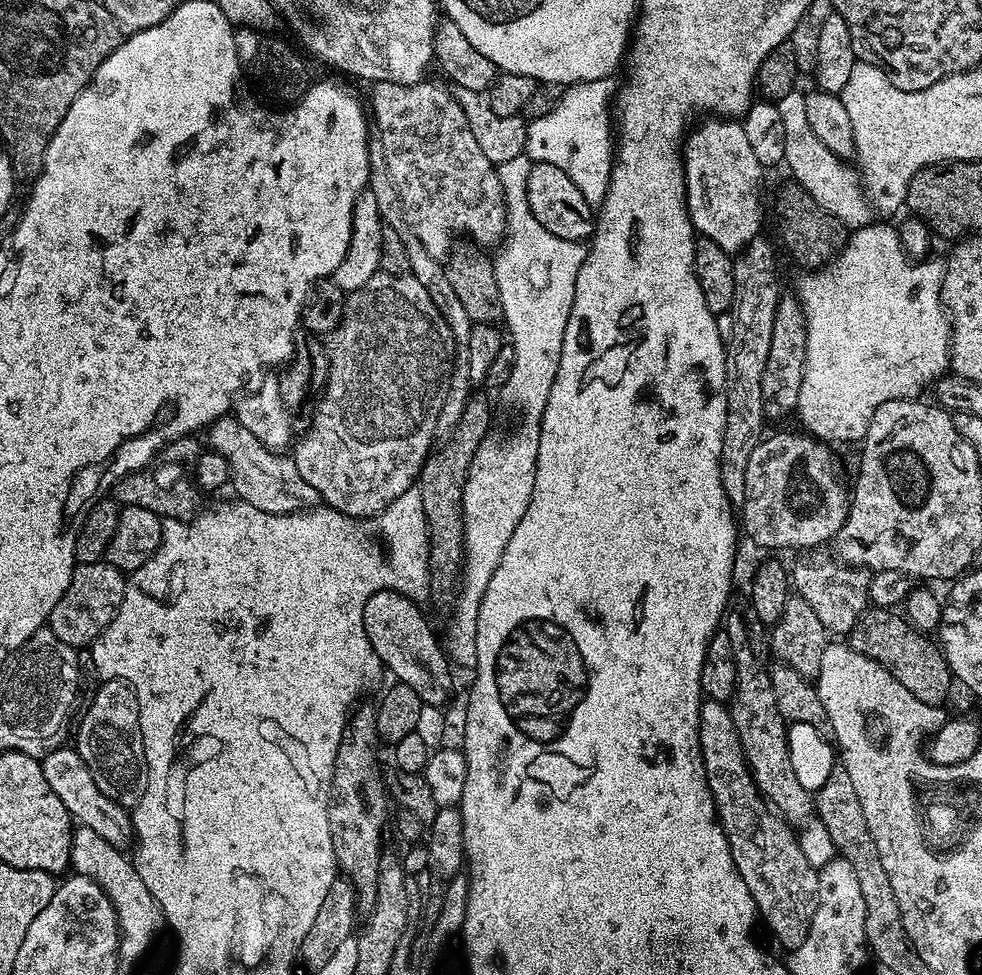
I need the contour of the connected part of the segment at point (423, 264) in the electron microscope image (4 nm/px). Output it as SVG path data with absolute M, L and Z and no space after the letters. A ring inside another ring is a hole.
M378 136L369 139L368 165L368 191L374 194L374 198L377 199L380 217L402 239L402 246L405 247L406 254L409 255L411 273L418 278L418 282L422 283L422 286L425 286L426 292L430 295L430 300L434 302L435 309L441 314L443 321L450 328L451 336L455 339L455 360L452 363L451 376L443 394L442 406L440 407L438 422L436 423L437 429L450 430L458 424L462 411L465 410L466 402L474 390L474 385L470 378L470 365L468 364L468 347L470 346L470 330L472 329L473 321L466 313L454 289L449 286L441 263L429 254L429 251L419 241L418 236L404 223L404 207L401 204L401 199L398 198L397 190L394 189L393 180L389 176L388 167L385 164L385 151L382 150L381 140Z

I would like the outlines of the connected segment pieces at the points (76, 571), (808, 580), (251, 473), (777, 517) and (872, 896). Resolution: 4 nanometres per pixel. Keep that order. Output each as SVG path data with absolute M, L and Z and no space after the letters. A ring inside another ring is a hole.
M105 562L77 564L72 569L70 586L66 586L66 594L58 598L58 606L54 606L48 615L47 627L51 628L62 642L77 650L87 649L110 626L110 622L118 614L124 597L125 573L114 565Z
M839 559L804 560L801 564L791 565L790 583L799 596L810 602L814 614L818 614L818 622L822 622L824 631L851 633L856 628L859 618L869 607L869 586L872 581L867 568L854 568Z
M229 414L215 420L208 425L206 435L207 447L226 458L232 479L230 488L236 491L233 493L250 506L270 514L286 514L321 503L318 490L314 490L314 486L310 486L302 478L302 474L298 474L295 459L288 454L271 452L266 446L262 446L262 442L258 442L258 438L254 438L254 434L246 430L246 426L236 421L235 415Z
M780 432L777 436L772 434L765 435L760 444L754 450L754 454L750 454L750 462L746 466L746 490L744 491L744 503L742 511L744 511L744 524L742 520L742 528L748 531L748 536L760 548L812 548L815 544L824 544L833 539L836 533L844 527L846 518L848 517L848 505L850 503L850 492L846 487L840 485L840 480L836 477L836 468L832 465L832 452L827 443L821 442L811 435L799 434L792 432Z
M836 764L819 790L815 791L813 799L815 815L823 822L832 837L837 855L844 858L852 865L860 891L864 897L865 920L901 920L901 908L894 897L893 886L890 884L889 875L882 866L881 855L878 854L877 844L872 839L866 818L862 811L862 804L858 801L854 784L850 774L846 773L843 765Z

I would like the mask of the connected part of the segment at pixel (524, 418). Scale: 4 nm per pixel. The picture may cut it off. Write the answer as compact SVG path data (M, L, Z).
M526 155L510 158L496 169L504 191L506 206L506 235L499 245L494 267L503 323L508 323L512 335L510 347L514 350L514 370L505 382L502 395L512 408L520 408L520 425L509 436L497 440L486 438L478 446L472 459L464 487L464 566L462 587L451 609L452 621L448 624L446 652L453 665L471 669L478 654L478 606L502 554L514 526L522 522L522 514L530 506L530 494L534 494L534 474L538 462L538 438L542 414L550 398L550 386L554 386L554 374L558 374L558 362L562 354L562 338L566 334L566 322L570 318L570 306L574 306L574 290L578 270L586 255L581 241L558 238L550 234L530 210L526 202L526 178L533 161Z

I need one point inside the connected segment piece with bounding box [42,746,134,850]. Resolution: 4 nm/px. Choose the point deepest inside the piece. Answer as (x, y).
(66, 773)

